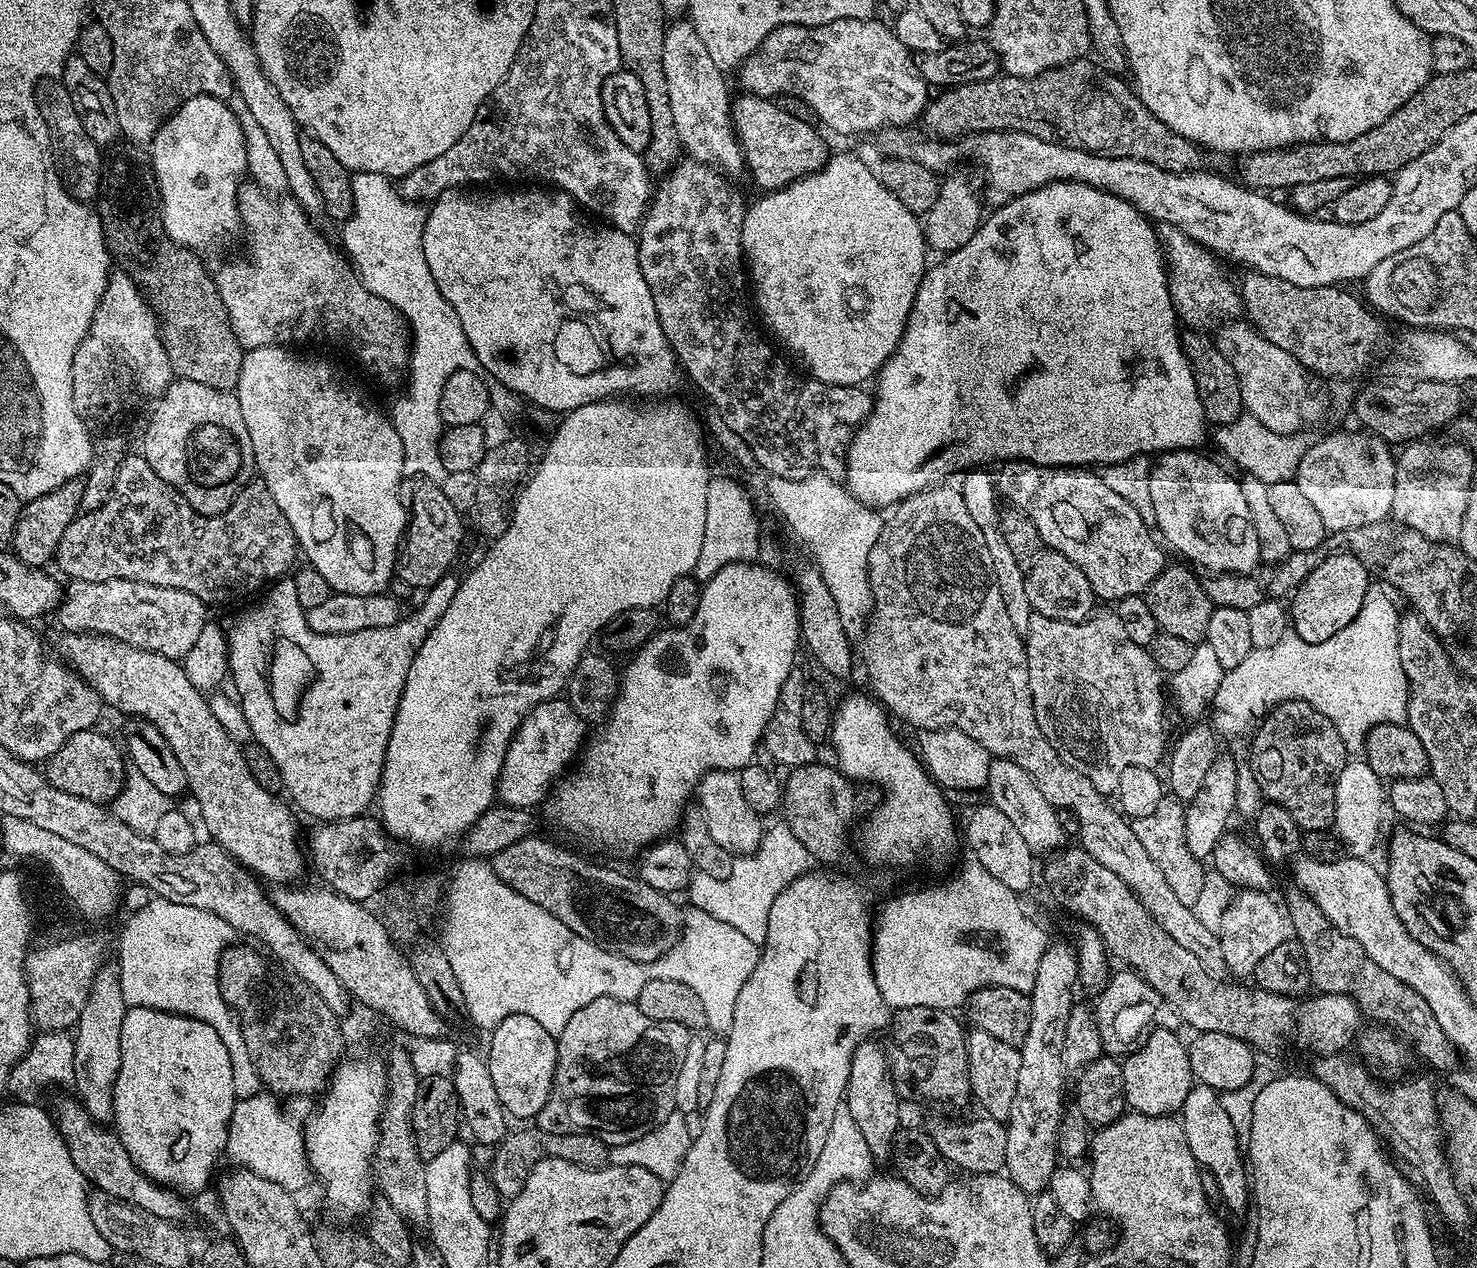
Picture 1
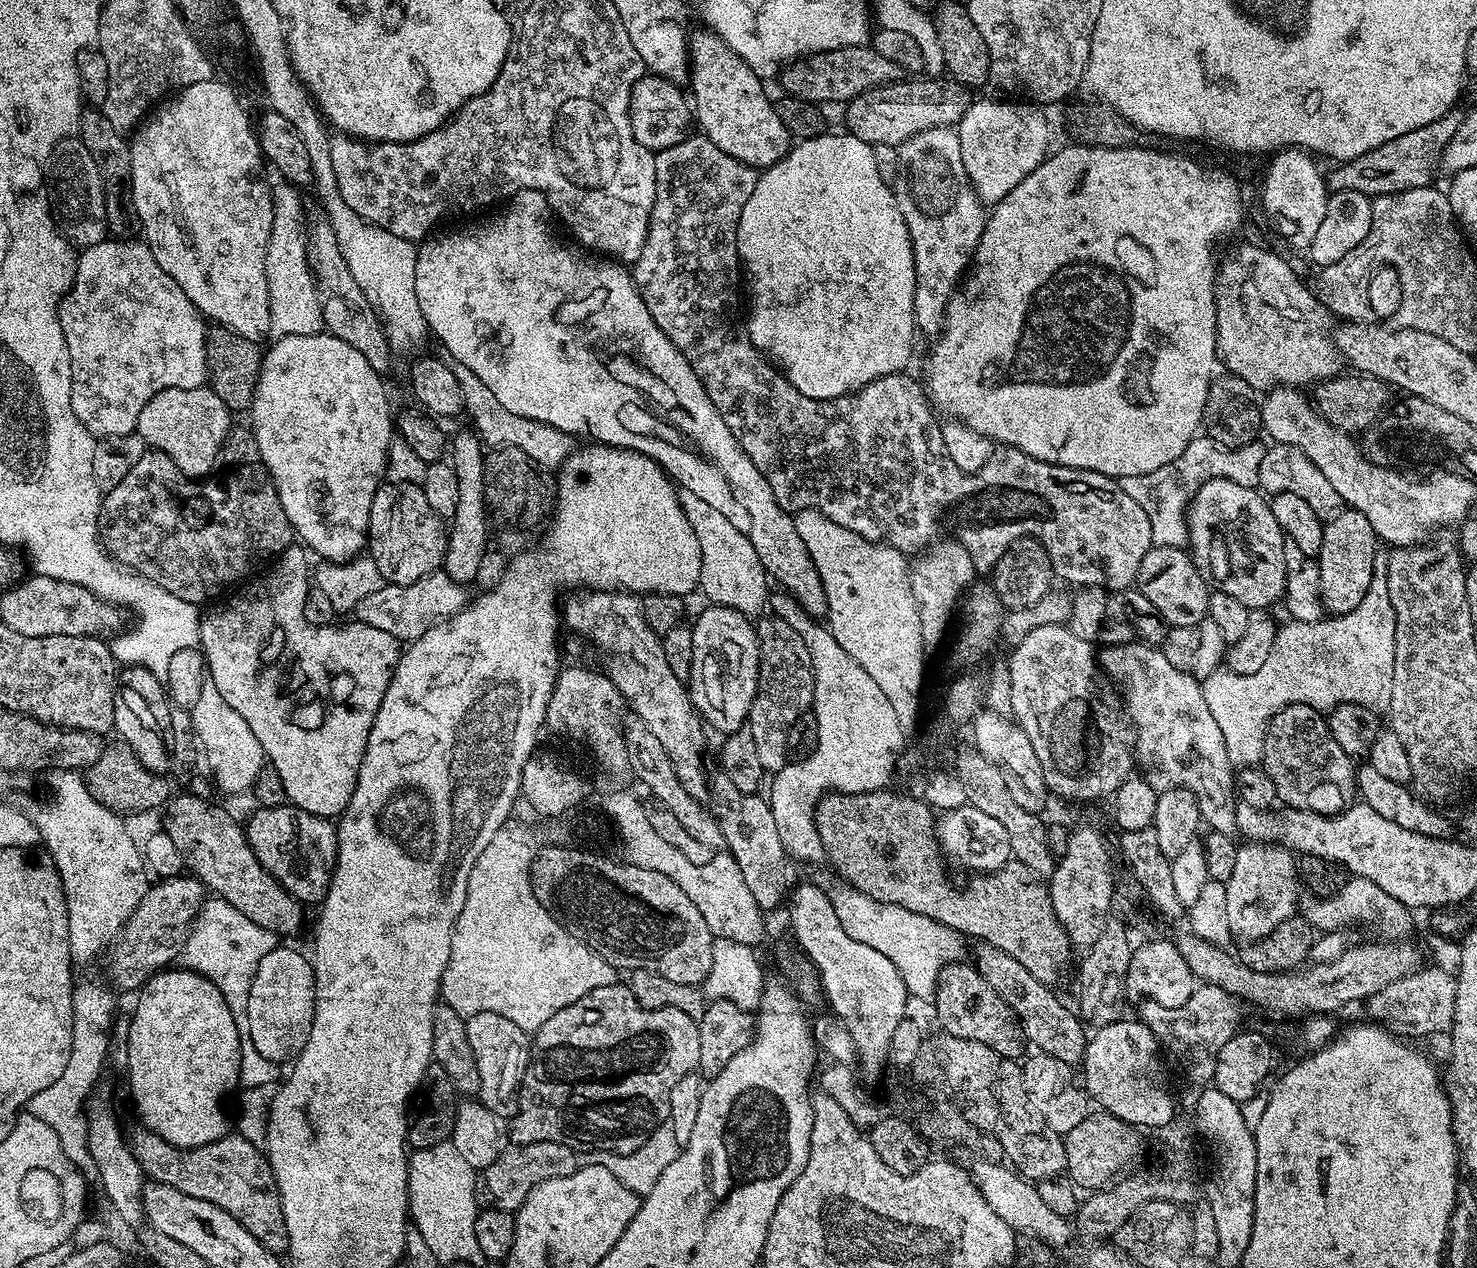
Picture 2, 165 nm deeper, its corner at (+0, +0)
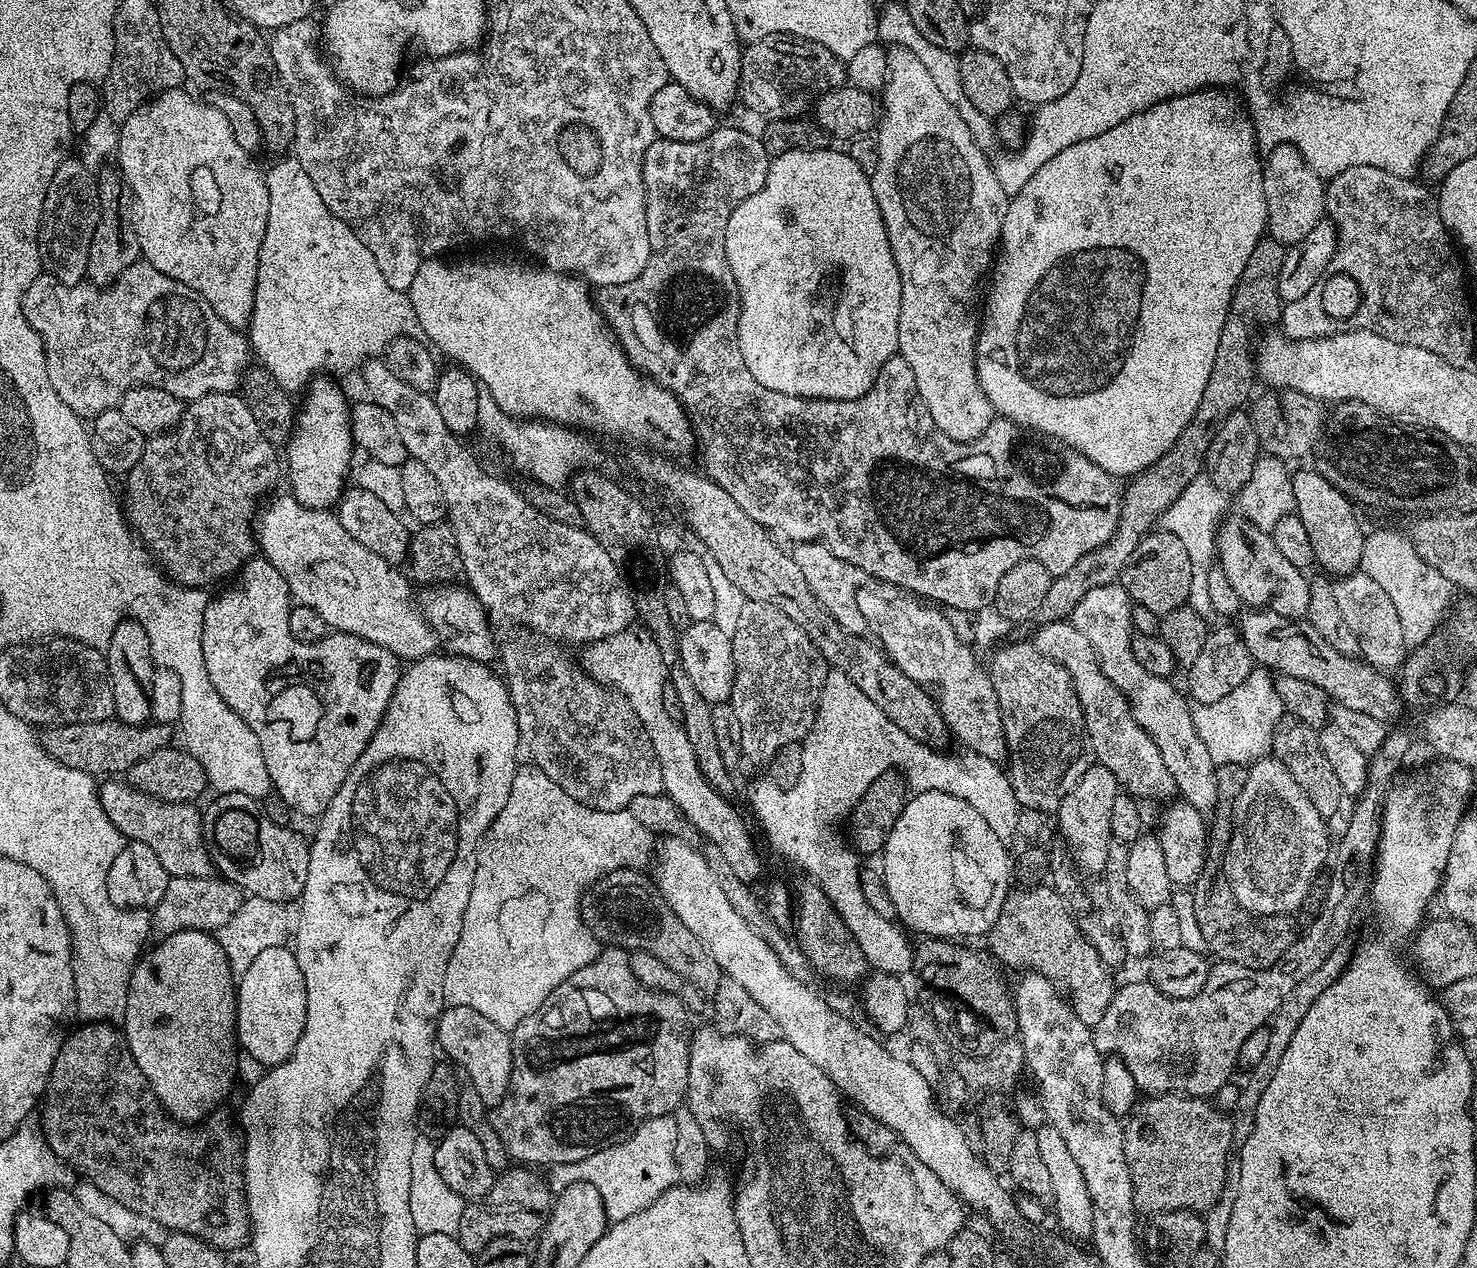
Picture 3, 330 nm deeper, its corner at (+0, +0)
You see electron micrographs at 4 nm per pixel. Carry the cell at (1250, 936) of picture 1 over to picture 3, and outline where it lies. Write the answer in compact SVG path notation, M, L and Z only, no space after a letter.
M1269 754L1261 760L1252 761L1248 768L1248 777L1246 778L1246 786L1242 786L1242 794L1238 794L1236 799L1236 807L1234 809L1234 817L1236 821L1232 824L1232 837L1228 840L1228 853L1224 856L1222 862L1223 876L1231 887L1231 891L1235 896L1235 900L1246 911L1253 914L1261 914L1263 917L1276 915L1291 915L1299 911L1302 902L1309 893L1310 886L1315 883L1316 877L1321 875L1324 859L1330 856L1330 846L1328 850L1328 828L1325 817L1318 814L1318 810L1314 810L1314 802L1310 802L1310 798L1306 798L1306 790L1302 790L1302 786L1298 786L1298 782L1294 782L1294 774L1290 774L1290 770L1286 770L1286 766L1281 760L1277 760L1275 756Z

